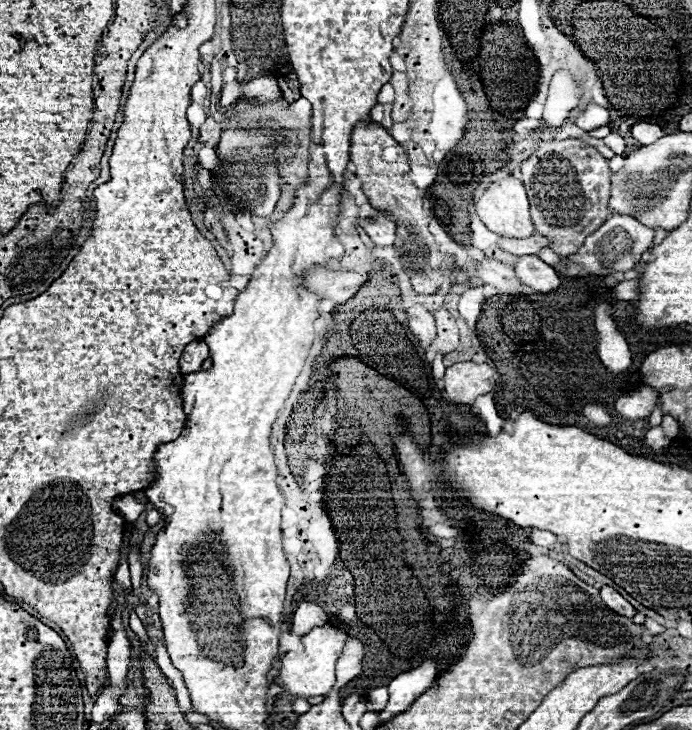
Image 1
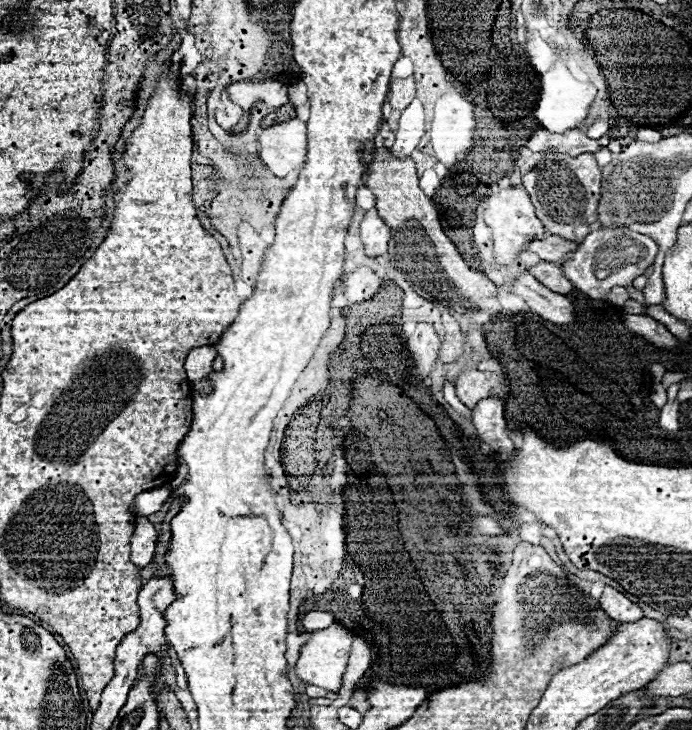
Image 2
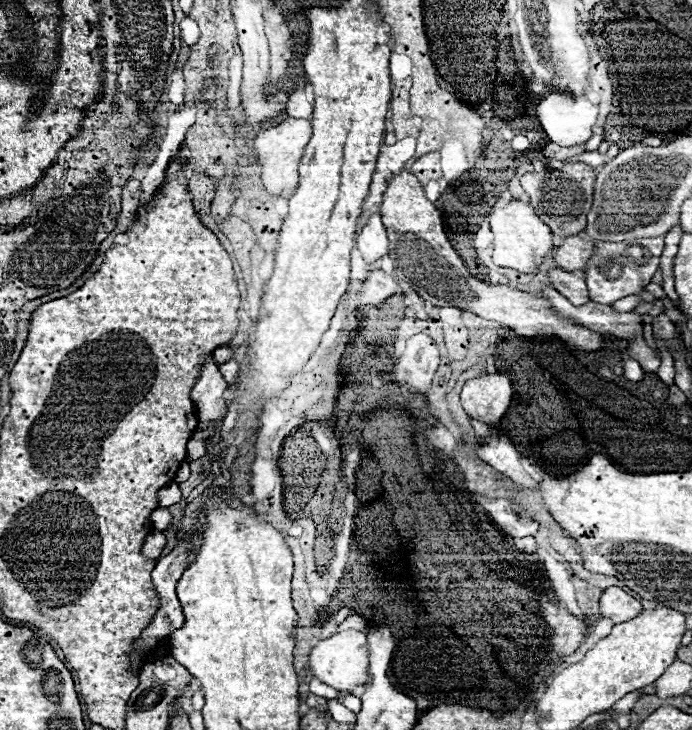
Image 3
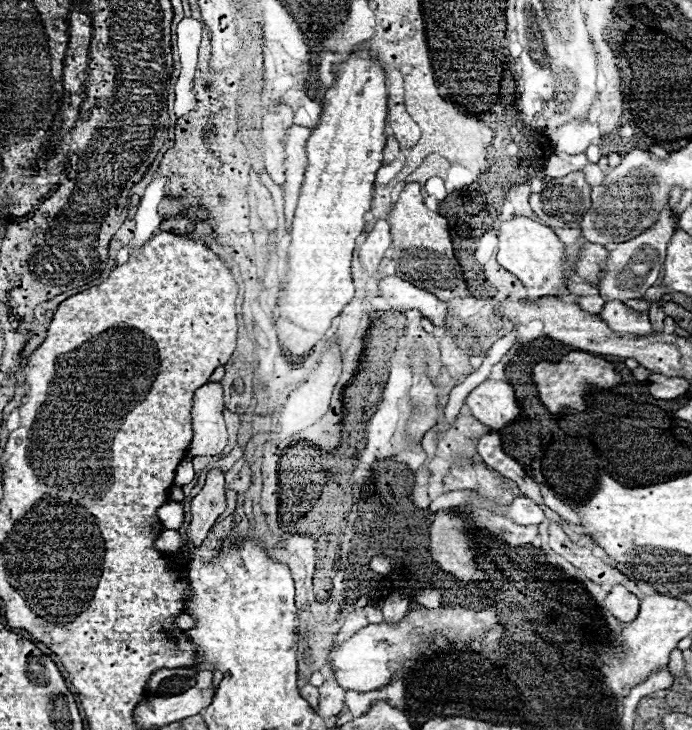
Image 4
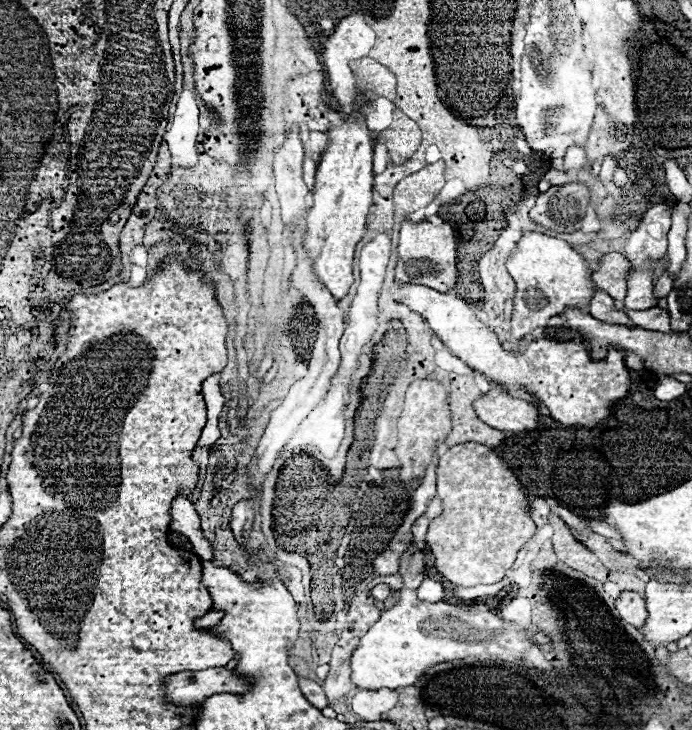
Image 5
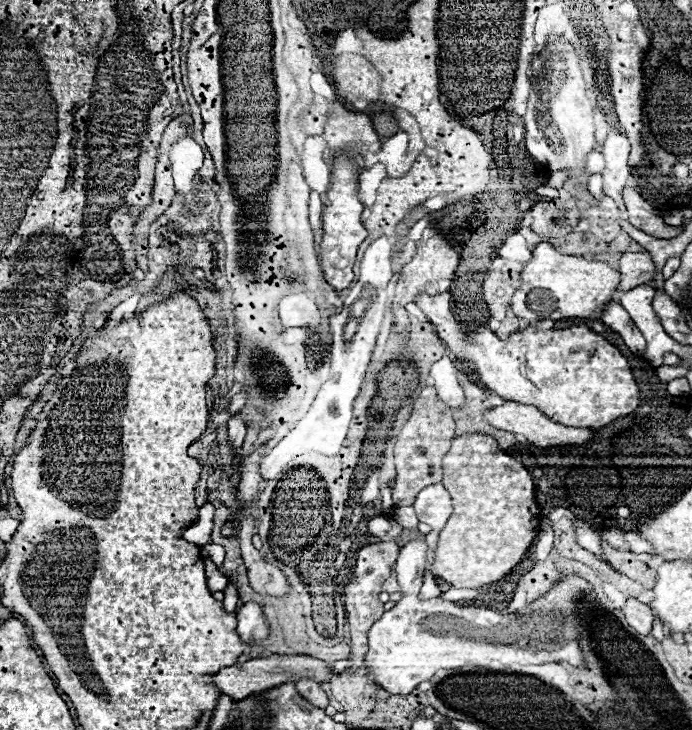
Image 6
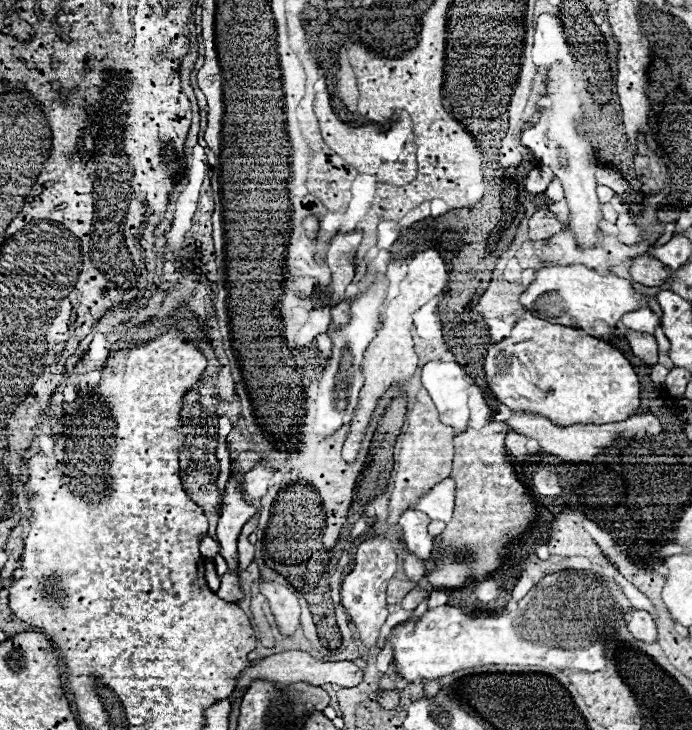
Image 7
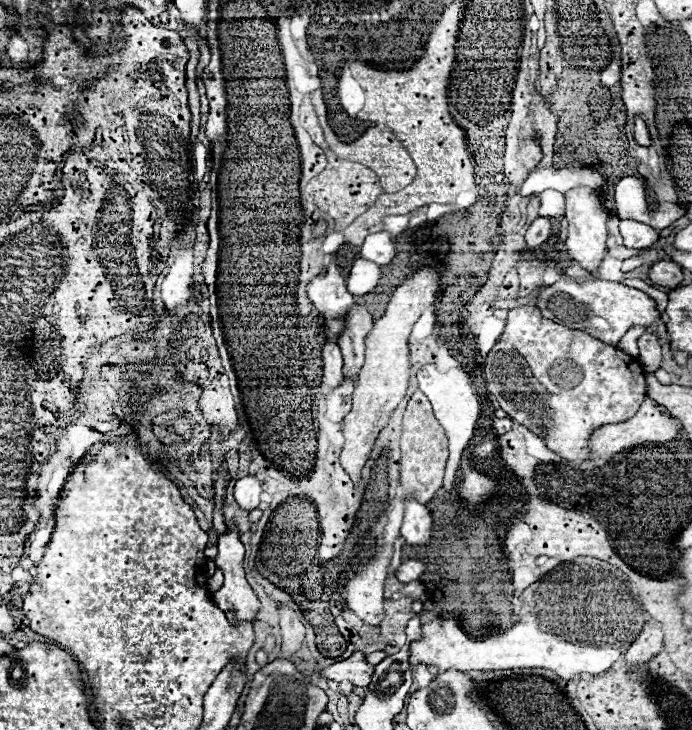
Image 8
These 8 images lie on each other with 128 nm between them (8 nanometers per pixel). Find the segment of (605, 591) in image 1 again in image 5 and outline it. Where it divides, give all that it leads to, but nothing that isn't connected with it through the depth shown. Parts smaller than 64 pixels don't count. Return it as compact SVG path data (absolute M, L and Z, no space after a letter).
M622 592L620 598L616 600L616 610L626 622L630 622L636 628L642 628L648 616L644 608L644 598L636 592Z

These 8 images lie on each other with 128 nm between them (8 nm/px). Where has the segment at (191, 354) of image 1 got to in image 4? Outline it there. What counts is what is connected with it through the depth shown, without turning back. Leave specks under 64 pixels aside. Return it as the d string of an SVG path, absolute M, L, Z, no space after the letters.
M208 382L194 392L192 430L194 438L188 447L192 456L216 456L226 446L224 426L224 390L220 382Z

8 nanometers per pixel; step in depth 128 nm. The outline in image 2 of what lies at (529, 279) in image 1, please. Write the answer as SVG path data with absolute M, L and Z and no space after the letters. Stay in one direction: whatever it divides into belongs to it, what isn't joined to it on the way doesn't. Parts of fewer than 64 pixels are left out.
M540 262L536 266L530 266L528 274L532 274L542 286L550 288L552 292L570 294L574 290L574 286L570 284L570 280L566 280L564 274L562 274L562 270L556 264L552 264L552 262Z

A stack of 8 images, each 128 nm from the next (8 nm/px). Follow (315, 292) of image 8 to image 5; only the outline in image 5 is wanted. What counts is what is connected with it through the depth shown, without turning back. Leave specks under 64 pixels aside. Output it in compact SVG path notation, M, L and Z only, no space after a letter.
M346 116L338 126L330 126L328 144L316 166L312 190L314 204L306 214L306 232L302 244L314 264L316 278L320 278L322 286L328 288L336 300L342 300L354 282L354 248L366 232L366 214L372 206L372 156L374 132L366 126L366 118L360 116L354 120L352 116Z

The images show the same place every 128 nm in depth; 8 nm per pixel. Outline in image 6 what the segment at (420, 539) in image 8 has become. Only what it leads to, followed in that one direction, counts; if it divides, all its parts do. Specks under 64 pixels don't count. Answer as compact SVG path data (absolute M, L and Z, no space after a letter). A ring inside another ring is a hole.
M413 506L400 507L397 510L394 518L403 528L410 528L410 530L416 530L416 526L418 526L418 518L416 516ZM408 542L396 560L396 576L400 582L402 600L382 614L368 632L368 652L364 658L368 676L390 694L410 694L420 682L430 680L438 670L458 668L464 664L494 664L492 668L506 670L510 664L542 664L570 662L582 664L578 636L584 628L578 622L574 602L590 586L570 576L558 582L548 594L530 604L524 614L500 614L492 608L458 606L448 600L420 600L422 574L426 564L426 542Z

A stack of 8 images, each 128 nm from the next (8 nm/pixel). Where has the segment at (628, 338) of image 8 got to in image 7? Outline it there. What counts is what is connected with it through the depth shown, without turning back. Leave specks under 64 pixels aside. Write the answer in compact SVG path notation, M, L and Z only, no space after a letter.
M642 296L640 308L634 312L626 312L626 316L622 316L622 324L624 328L636 330L636 332L656 334L656 328L660 326L660 318L650 310L648 296Z

